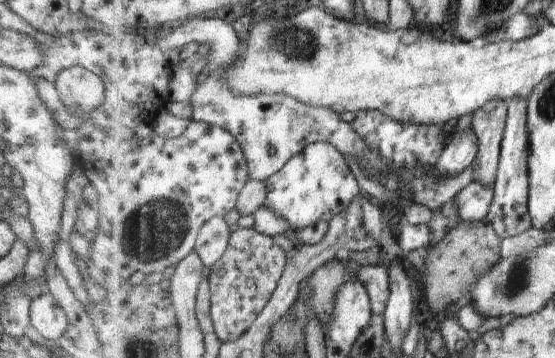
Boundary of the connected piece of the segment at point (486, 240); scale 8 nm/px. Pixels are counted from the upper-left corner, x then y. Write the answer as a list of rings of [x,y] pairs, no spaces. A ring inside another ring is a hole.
[[[461,220],[461,223],[437,246],[430,246],[424,254],[426,271],[419,281],[426,287],[427,293],[424,298],[428,301],[431,311],[441,315],[454,302],[466,302],[481,277],[490,273],[497,263],[502,261],[500,259],[502,240],[495,225],[488,220],[480,222]]]

